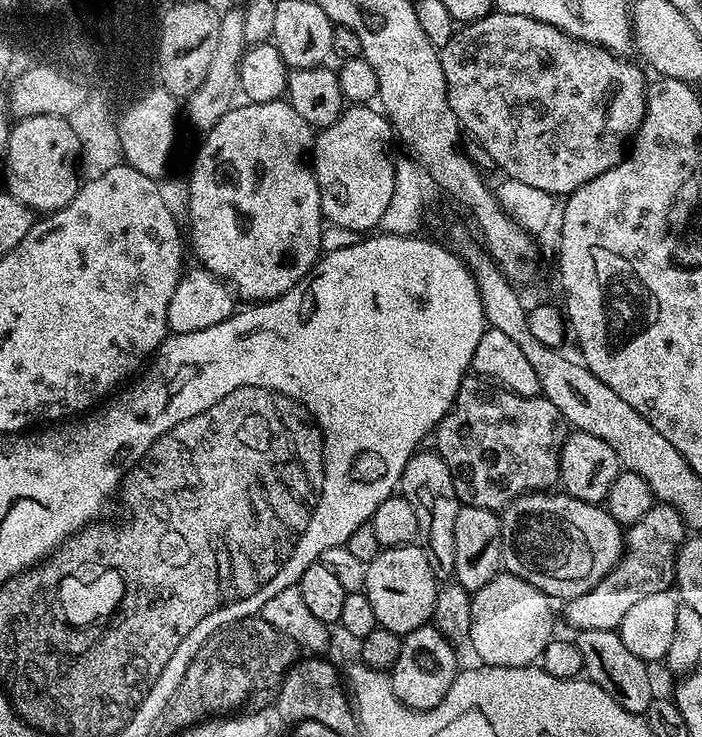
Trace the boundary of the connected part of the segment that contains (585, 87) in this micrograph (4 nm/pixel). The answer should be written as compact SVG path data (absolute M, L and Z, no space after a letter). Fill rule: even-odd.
M493 10L482 19L474 20L471 24L453 31L450 42L446 42L446 46L439 49L439 54L442 74L446 74L446 94L450 98L450 110L454 110L461 129L467 135L469 132L472 135L471 139L485 148L490 157L494 158L497 169L500 172L504 171L503 175L507 179L526 182L526 186L546 190L557 198L567 197L568 193L578 190L578 186L590 182L590 178L598 178L598 174L606 174L606 170L618 166L618 162L624 159L626 149L644 117L646 79L644 80L643 74L640 73L639 63L631 64L630 61L624 60L628 58L610 52L607 48L597 48L596 45L587 44L584 40L575 40L574 37L566 35L562 30L546 22L538 22L538 18L526 18L526 14L506 14Z

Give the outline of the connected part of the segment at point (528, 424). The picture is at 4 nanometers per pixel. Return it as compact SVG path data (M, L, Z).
M461 387L452 408L440 419L434 433L434 441L436 440L436 444L434 444L435 451L439 452L442 462L446 462L446 466L450 470L450 478L454 478L454 494L459 498L461 505L469 504L479 508L503 510L508 505L509 500L516 500L525 492L543 492L551 489L560 479L560 451L564 445L564 438L570 431L564 416L558 410L558 406L554 406L554 402L547 400L543 394L539 396L513 396L511 394L483 396L478 389L468 387Z

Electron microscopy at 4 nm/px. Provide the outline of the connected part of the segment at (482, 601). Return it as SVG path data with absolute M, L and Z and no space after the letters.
M501 571L482 590L471 593L468 640L481 665L489 668L526 668L535 665L553 640L553 601L530 582Z

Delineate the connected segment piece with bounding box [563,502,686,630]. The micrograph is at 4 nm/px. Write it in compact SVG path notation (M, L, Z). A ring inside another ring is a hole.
M653 503L652 508L646 510L646 514L642 514L642 518L638 522L627 525L624 532L624 550L620 554L620 561L608 571L606 578L602 578L602 582L598 582L598 586L586 590L586 594L578 594L563 605L564 616L568 619L568 624L572 630L619 629L622 618L626 618L628 611L641 598L647 598L649 594L669 591L676 579L676 555L685 539L686 525L678 514L678 510L674 510L668 504Z

